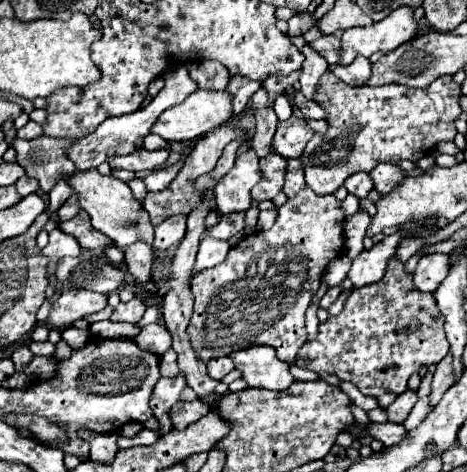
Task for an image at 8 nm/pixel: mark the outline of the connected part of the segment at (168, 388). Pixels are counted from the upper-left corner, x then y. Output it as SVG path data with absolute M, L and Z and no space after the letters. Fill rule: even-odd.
M179 375L177 379L165 379L163 377L157 381L157 387L153 389L149 407L159 421L159 437L167 435L173 429L173 425L169 421L169 409L179 401L179 393L185 387L187 387L187 383L185 383L183 375Z

